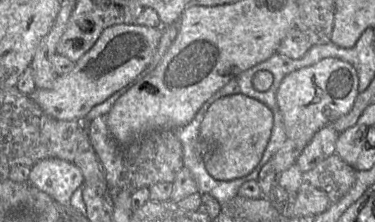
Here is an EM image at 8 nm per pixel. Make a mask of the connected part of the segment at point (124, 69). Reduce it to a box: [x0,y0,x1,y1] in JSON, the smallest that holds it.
[29,24,162,120]

